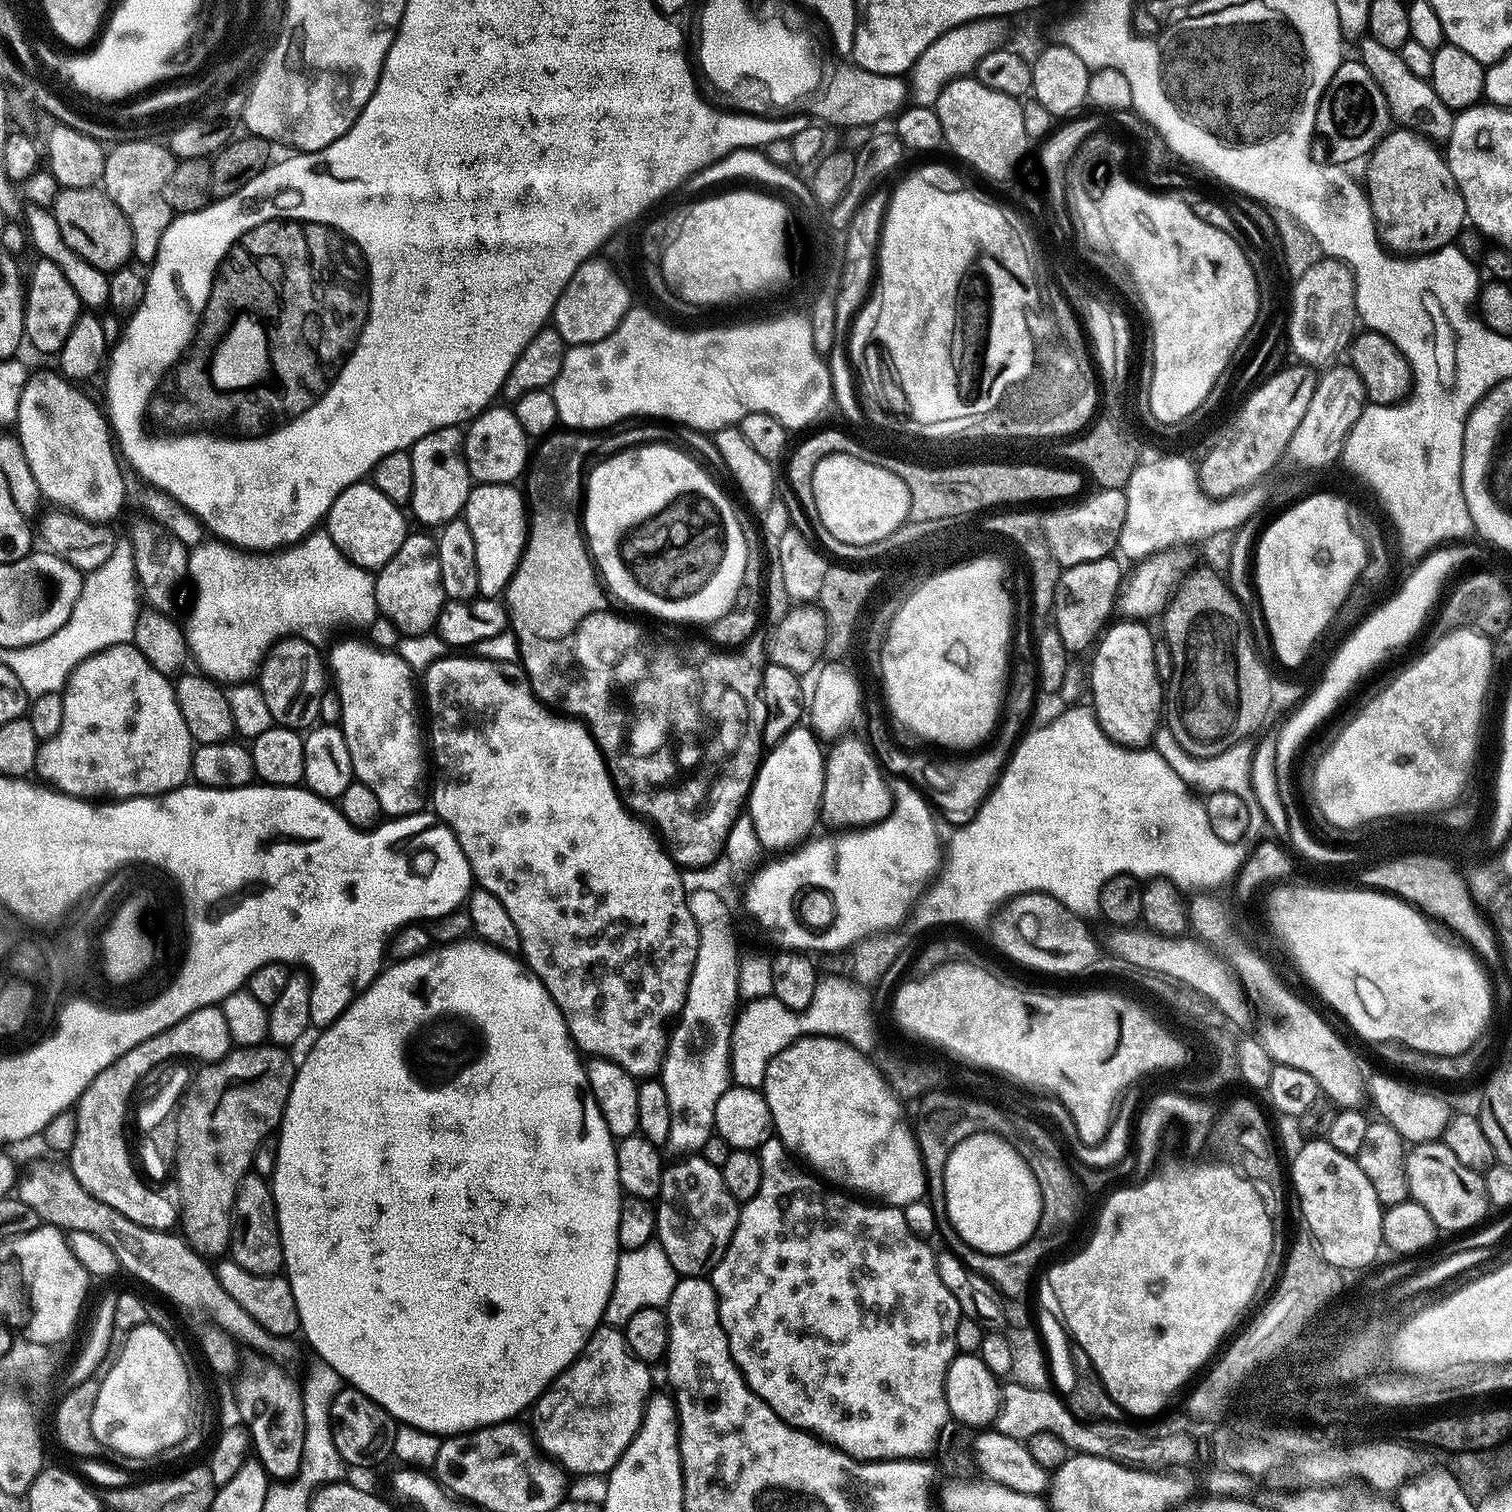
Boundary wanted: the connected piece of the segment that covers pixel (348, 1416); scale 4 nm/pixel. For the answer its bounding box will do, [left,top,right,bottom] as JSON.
[330,1386,397,1468]

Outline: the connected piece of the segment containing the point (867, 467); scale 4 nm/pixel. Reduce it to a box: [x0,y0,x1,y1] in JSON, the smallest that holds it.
[812,454,910,544]

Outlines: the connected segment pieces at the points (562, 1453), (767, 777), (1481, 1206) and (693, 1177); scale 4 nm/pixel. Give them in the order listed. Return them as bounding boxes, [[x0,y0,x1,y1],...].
[[534,1327,653,1477],[746,726,826,850],[1406,1142,1490,1234],[655,1154,741,1277]]

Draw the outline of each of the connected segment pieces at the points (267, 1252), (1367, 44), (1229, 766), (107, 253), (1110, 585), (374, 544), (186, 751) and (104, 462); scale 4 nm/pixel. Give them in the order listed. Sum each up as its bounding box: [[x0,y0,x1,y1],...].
[[230,1174,284,1276],[1359,38,1454,142],[1154,726,1266,829],[50,187,133,274],[1054,556,1122,654],[326,482,410,570],[35,642,194,802],[14,370,124,524]]

